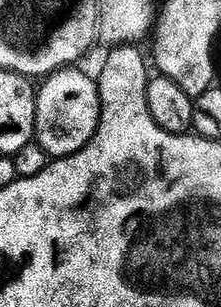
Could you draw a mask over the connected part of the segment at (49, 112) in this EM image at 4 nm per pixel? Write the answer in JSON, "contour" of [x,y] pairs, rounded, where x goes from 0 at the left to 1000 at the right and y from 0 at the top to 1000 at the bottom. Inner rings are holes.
{"contour":[[[303,221],[222,244],[186,280],[163,306],[172,349],[154,394],[167,472],[244,521],[362,495],[439,436],[443,394],[462,388],[462,329],[443,309],[439,264],[367,241],[353,221]]]}

